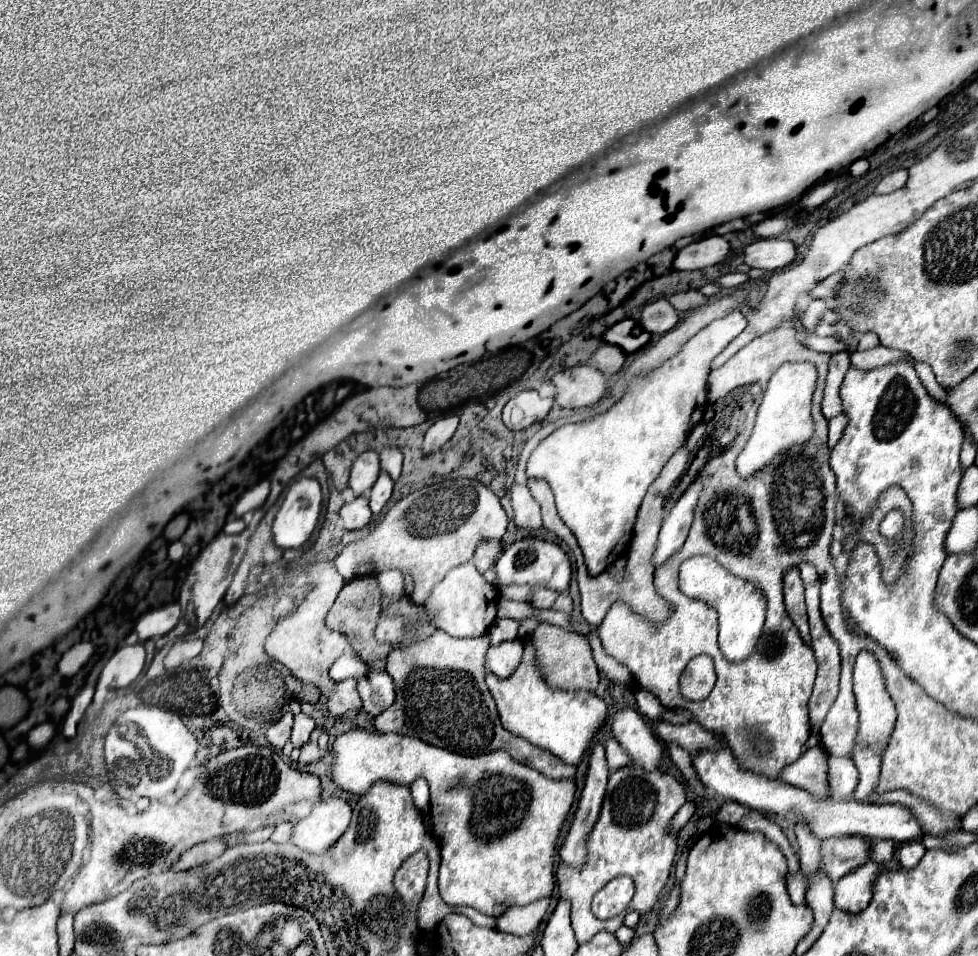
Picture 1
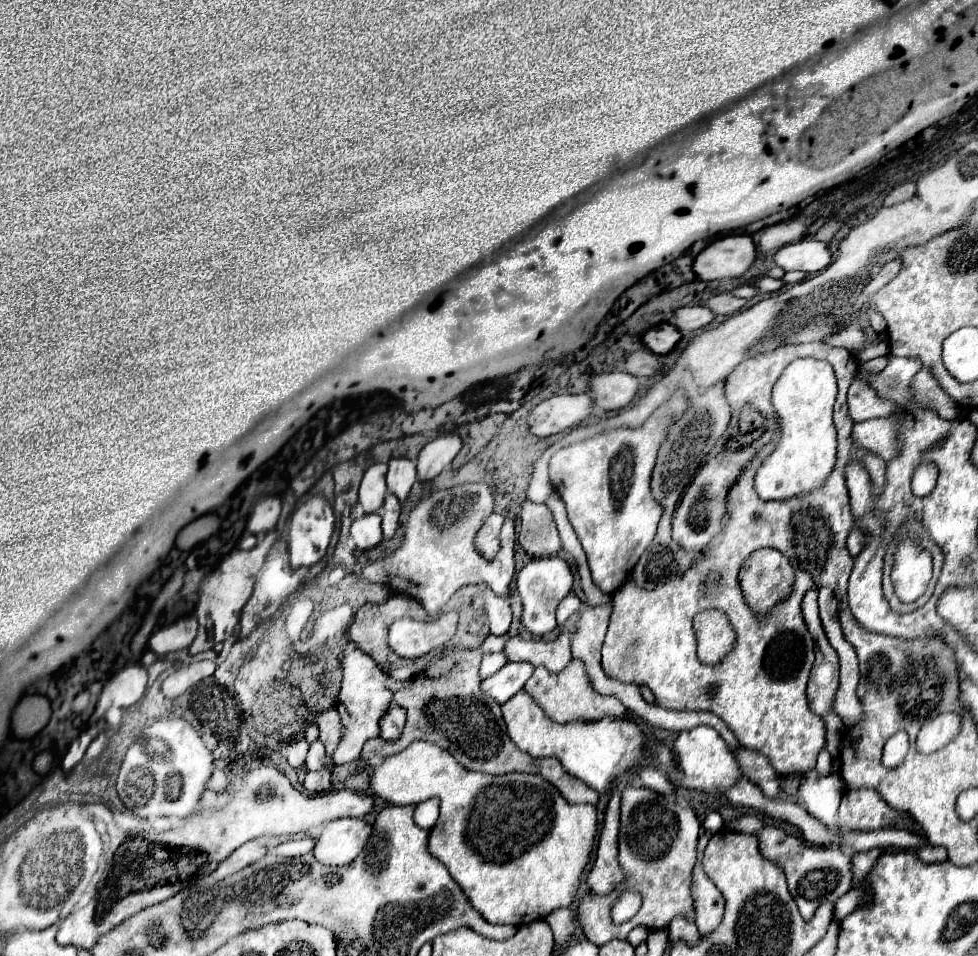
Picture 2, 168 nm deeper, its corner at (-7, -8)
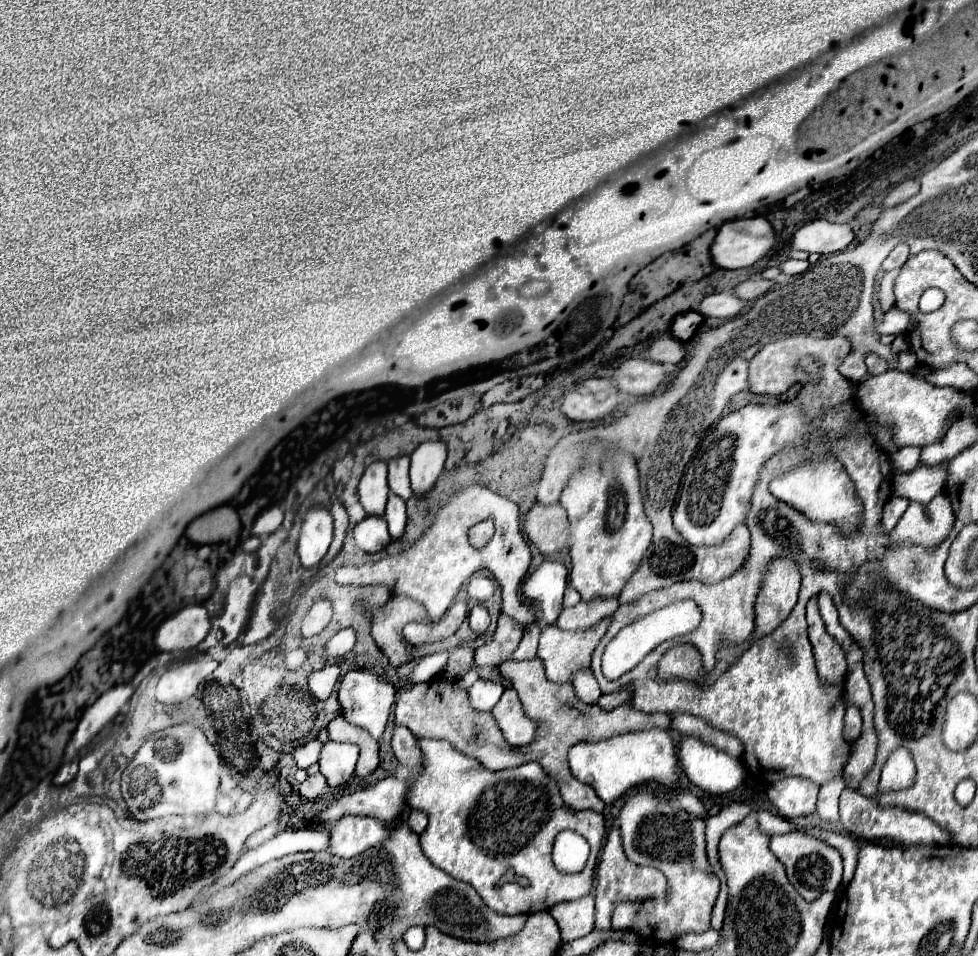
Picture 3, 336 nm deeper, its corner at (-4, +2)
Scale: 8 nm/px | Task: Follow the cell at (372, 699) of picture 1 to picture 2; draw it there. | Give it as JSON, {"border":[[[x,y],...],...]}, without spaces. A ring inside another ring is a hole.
{"border":[[[391,704],[389,710],[381,716],[379,728],[381,728],[381,738],[385,740],[397,740],[401,730],[405,726],[405,710],[397,704]]]}

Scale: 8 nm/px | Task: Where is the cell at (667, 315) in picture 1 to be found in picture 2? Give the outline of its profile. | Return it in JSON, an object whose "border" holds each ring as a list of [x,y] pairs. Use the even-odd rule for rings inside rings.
{"border":[[[685,306],[685,308],[677,308],[669,322],[679,332],[691,332],[691,330],[707,326],[713,318],[715,316],[713,316],[713,312],[709,312],[709,308],[703,308],[703,306]]]}

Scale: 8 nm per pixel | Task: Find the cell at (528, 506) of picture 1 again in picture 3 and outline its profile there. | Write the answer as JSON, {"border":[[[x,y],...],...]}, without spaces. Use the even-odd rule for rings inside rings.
{"border":[[[536,502],[526,514],[524,532],[544,556],[560,552],[568,540],[566,510],[560,504],[544,506]]]}

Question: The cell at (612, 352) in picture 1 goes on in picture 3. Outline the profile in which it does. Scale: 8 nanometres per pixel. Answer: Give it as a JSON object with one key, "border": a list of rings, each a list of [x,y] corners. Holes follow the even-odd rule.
{"border":[[[664,338],[664,340],[656,340],[650,346],[648,358],[660,364],[678,364],[686,358],[686,348],[684,342],[680,342],[678,338]]]}

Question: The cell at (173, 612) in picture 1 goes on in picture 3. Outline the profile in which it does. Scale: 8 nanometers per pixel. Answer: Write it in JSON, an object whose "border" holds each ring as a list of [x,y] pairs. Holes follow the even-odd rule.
{"border":[[[190,604],[168,618],[154,634],[154,642],[162,652],[190,650],[198,646],[210,632],[210,618],[202,604]]]}

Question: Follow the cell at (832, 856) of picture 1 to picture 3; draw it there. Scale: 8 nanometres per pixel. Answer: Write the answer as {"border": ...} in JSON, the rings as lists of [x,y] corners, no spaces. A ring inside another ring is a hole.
{"border":[[[792,832],[792,834],[786,834],[786,836],[784,834],[782,836],[772,836],[770,850],[784,864],[790,884],[796,888],[796,892],[802,898],[804,898],[804,888],[822,894],[826,890],[836,890],[840,880],[842,880],[842,858],[840,858],[838,850],[832,850],[830,846],[824,846],[824,842],[820,842],[820,840],[816,840],[808,834]]]}

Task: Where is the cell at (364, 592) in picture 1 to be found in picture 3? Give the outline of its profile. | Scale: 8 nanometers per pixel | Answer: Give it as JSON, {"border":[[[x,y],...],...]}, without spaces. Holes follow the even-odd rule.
{"border":[[[392,596],[386,606],[372,612],[372,638],[378,648],[388,656],[390,664],[402,664],[402,656],[412,646],[404,646],[402,650],[402,628],[408,622],[428,622],[428,612],[408,598]]]}

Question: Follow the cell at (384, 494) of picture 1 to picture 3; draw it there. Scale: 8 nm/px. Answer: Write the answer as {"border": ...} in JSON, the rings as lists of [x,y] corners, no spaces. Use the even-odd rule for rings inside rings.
{"border":[[[390,494],[388,498],[388,506],[386,506],[386,514],[384,514],[388,528],[390,528],[390,536],[394,540],[400,540],[404,536],[406,530],[406,502],[402,498],[396,498],[394,494]]]}

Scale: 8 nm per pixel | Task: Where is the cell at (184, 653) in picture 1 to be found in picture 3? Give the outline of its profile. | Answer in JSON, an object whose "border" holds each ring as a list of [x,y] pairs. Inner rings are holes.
{"border":[[[190,660],[190,662],[180,662],[174,664],[174,668],[170,668],[156,686],[156,698],[162,704],[180,704],[188,698],[194,696],[194,692],[198,690],[198,686],[206,680],[206,676],[210,676],[216,670],[218,662],[210,660],[210,662],[198,662],[198,660]]]}

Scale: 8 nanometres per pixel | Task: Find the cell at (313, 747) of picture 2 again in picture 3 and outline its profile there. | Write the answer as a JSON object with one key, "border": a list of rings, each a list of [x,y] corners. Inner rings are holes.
{"border":[[[328,742],[320,754],[320,772],[326,776],[330,788],[338,788],[350,780],[354,774],[358,760],[358,746],[356,744],[340,744]]]}

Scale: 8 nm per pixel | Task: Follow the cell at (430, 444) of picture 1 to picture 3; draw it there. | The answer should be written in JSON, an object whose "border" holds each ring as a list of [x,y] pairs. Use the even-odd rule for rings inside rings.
{"border":[[[428,440],[412,452],[410,480],[416,498],[426,496],[436,486],[436,480],[444,472],[444,460],[446,460],[444,454],[446,454],[444,442],[436,442],[436,440]]]}

